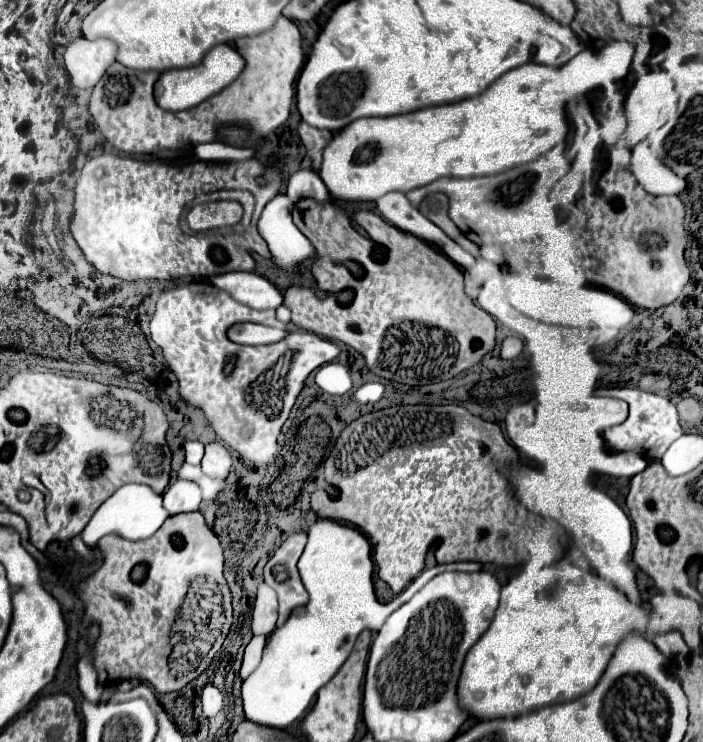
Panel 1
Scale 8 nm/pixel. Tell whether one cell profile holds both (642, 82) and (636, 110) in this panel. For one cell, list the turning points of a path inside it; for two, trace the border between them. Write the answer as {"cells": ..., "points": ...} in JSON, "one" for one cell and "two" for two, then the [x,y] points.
{"cells":"one","points":[[634,108]]}

